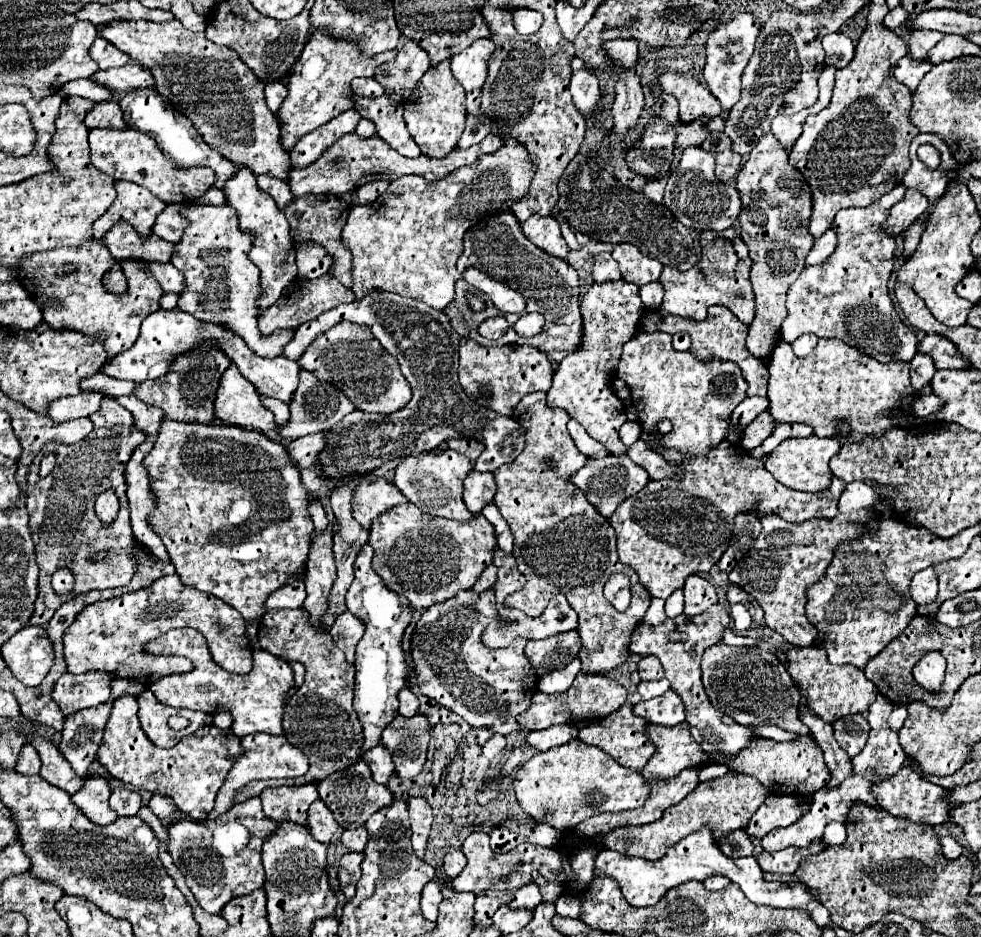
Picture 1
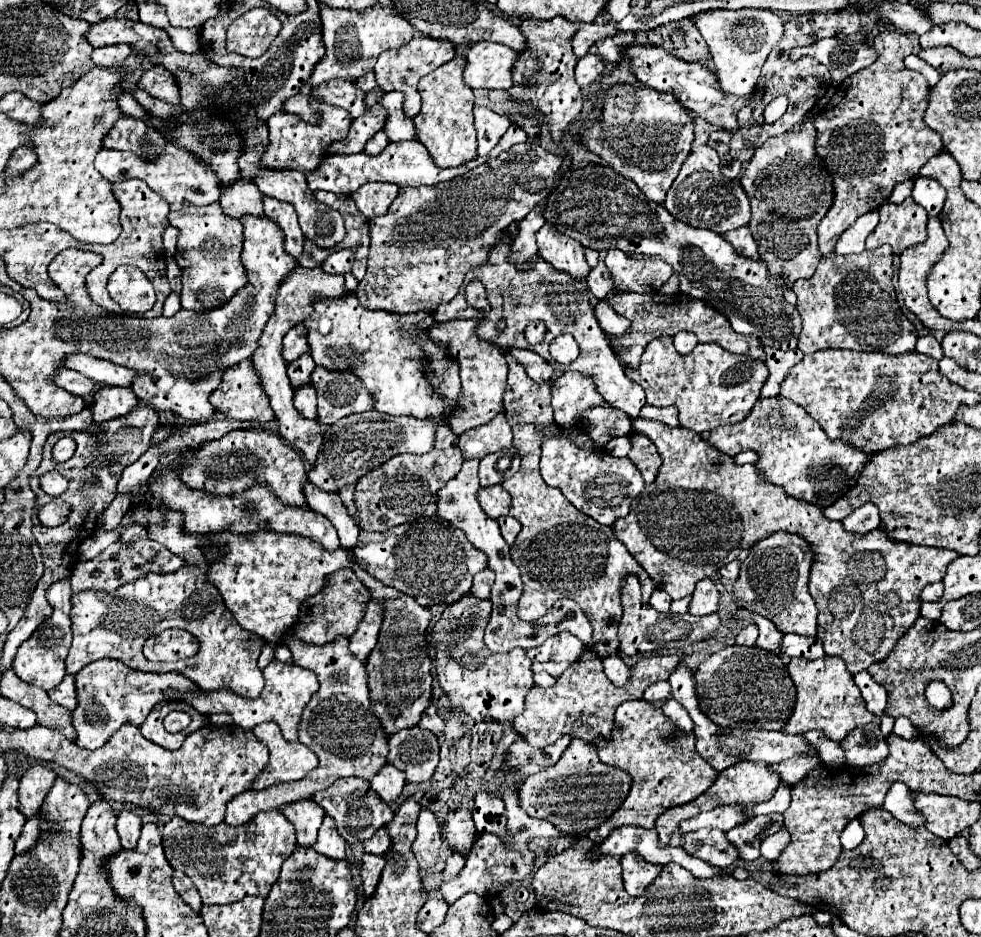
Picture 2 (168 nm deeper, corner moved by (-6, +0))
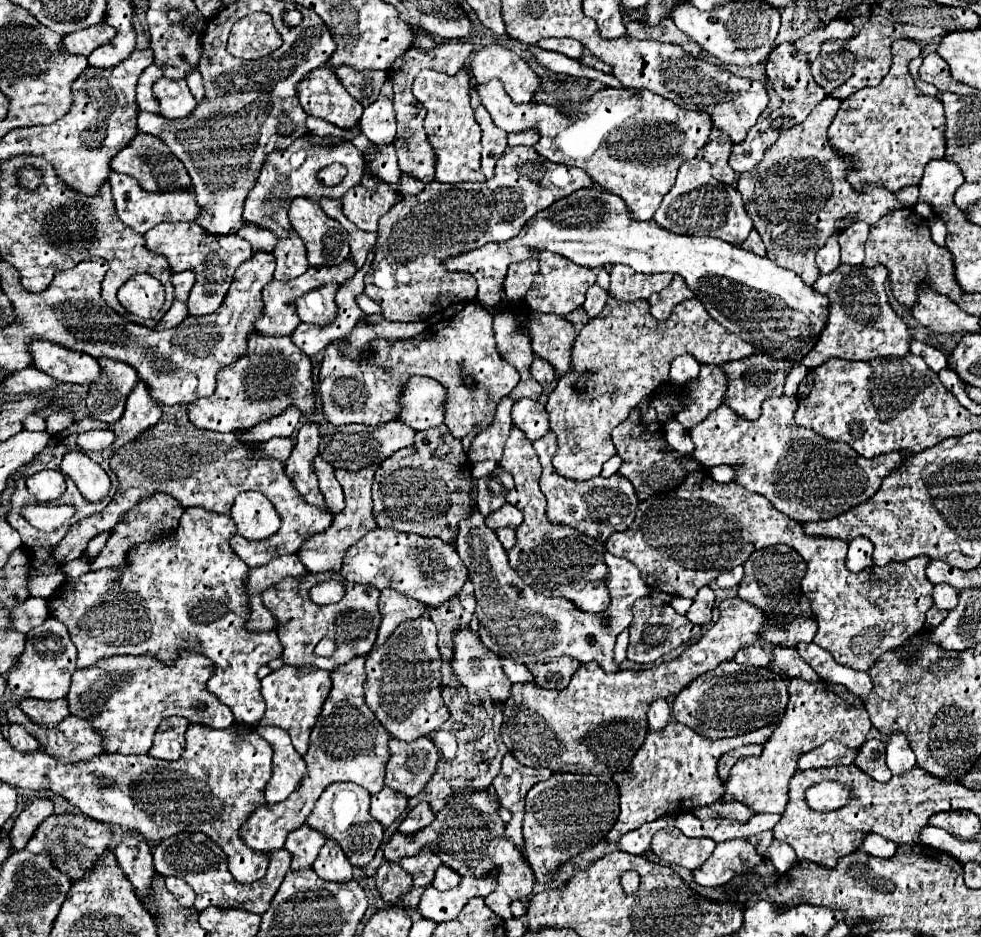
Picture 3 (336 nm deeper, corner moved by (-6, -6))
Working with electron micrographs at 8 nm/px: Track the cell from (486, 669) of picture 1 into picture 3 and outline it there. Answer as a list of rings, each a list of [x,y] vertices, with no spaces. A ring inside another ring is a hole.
[[[461,629],[455,633],[455,657],[451,661],[451,667],[455,671],[455,677],[467,687],[469,699],[473,703],[479,703],[483,699],[493,699],[497,703],[503,703],[511,695],[511,681],[505,677],[501,669],[501,657],[491,653],[485,645],[481,645],[481,639],[471,629]]]

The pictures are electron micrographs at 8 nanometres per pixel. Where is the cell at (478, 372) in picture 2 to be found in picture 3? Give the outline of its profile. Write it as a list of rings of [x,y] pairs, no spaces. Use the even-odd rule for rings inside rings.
[[[469,303],[455,317],[427,327],[427,331],[415,339],[401,339],[395,343],[389,339],[377,339],[371,343],[371,359],[367,359],[367,363],[339,355],[339,341],[331,343],[325,349],[319,371],[319,391],[327,421],[333,425],[361,423],[369,427],[395,421],[399,413],[399,391],[403,391],[403,379],[407,379],[407,375],[421,375],[447,387],[445,425],[455,437],[461,439],[471,429],[483,431],[483,427],[493,421],[497,403],[519,383],[517,369],[503,361],[495,347],[491,325],[493,317],[481,305]],[[459,371],[473,375],[473,389],[463,385]]]

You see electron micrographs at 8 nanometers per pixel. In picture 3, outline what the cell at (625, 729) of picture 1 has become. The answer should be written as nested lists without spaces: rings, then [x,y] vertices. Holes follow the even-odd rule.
[[[671,721],[661,733],[649,731],[643,747],[631,761],[629,771],[613,775],[613,781],[618,784],[620,792],[620,814],[605,841],[618,843],[621,835],[639,829],[641,825],[655,821],[661,815],[681,815],[689,813],[697,805],[715,803],[725,793],[724,783],[717,777],[719,757],[741,745],[763,745],[771,737],[771,731],[775,731],[775,725],[761,727],[759,731],[749,731],[747,735],[739,735],[733,739],[717,741],[695,735],[693,729],[677,721]]]

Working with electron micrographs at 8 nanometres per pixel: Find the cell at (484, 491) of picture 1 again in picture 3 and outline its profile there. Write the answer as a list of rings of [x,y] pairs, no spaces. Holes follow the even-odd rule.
[[[505,503],[499,511],[491,513],[485,523],[487,523],[487,527],[491,527],[491,529],[499,529],[499,527],[517,529],[517,527],[523,523],[523,513],[521,513],[517,507]]]

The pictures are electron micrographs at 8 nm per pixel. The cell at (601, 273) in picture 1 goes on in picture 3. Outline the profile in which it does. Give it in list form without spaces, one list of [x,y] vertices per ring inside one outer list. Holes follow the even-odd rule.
[[[597,283],[589,287],[589,291],[585,295],[585,303],[583,303],[583,309],[585,309],[589,319],[593,319],[593,317],[597,317],[601,313],[601,309],[605,307],[607,297],[609,297],[609,293],[605,289],[601,289]]]

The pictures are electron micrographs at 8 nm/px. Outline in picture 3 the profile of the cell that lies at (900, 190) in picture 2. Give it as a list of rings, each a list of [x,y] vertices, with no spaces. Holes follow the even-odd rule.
[[[909,185],[909,187],[901,187],[897,191],[897,199],[905,205],[915,205],[917,203],[917,197],[919,197],[919,187],[917,185]]]

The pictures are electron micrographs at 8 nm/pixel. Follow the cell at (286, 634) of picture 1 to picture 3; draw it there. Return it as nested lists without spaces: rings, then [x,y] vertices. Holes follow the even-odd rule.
[[[355,657],[343,667],[331,673],[333,689],[323,705],[323,711],[311,731],[309,751],[303,755],[307,765],[307,775],[299,781],[299,787],[281,803],[259,807],[249,821],[241,827],[241,839],[257,851],[277,851],[285,845],[285,839],[291,831],[299,829],[319,795],[337,781],[351,781],[365,787],[371,795],[383,789],[385,763],[389,759],[389,735],[375,715],[365,705],[363,683],[365,683],[365,657]],[[341,703],[341,705],[339,705]]]

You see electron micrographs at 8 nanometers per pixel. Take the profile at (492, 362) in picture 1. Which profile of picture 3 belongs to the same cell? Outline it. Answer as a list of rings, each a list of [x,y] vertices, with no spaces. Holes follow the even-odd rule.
[[[535,357],[535,361],[533,361],[531,375],[533,375],[535,381],[539,381],[541,385],[555,381],[555,369],[551,367],[551,363],[547,363],[545,359],[539,359],[539,357]]]

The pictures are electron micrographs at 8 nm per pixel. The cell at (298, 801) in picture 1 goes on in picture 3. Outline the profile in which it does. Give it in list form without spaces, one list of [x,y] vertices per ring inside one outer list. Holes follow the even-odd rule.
[[[305,825],[297,831],[293,831],[285,843],[285,849],[293,855],[291,869],[295,871],[295,869],[311,867],[319,855],[319,849],[323,847],[323,843],[325,843],[325,837]]]

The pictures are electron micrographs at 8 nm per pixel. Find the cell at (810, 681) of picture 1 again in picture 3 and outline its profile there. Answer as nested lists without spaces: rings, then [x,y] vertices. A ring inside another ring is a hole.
[[[803,679],[789,681],[789,703],[775,733],[763,747],[761,757],[743,757],[731,767],[723,799],[739,801],[757,813],[783,813],[789,799],[789,779],[797,771],[799,755],[813,751],[825,741],[841,741],[847,747],[861,747],[871,729],[863,699],[853,695],[847,687],[819,681],[807,683]]]

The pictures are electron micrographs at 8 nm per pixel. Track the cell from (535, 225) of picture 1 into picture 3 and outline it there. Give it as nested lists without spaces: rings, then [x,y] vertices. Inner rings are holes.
[[[543,251],[539,257],[539,277],[533,279],[531,289],[527,291],[527,305],[533,311],[541,311],[541,313],[553,313],[553,315],[569,315],[575,309],[579,309],[585,301],[585,291],[595,283],[597,279],[597,271],[595,269],[587,269],[575,263],[569,263],[565,257]]]

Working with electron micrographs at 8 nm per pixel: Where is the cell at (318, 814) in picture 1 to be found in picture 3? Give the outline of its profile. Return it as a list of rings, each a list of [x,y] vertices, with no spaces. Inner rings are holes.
[[[325,841],[325,845],[321,847],[321,853],[317,857],[317,861],[313,863],[313,869],[325,881],[347,883],[347,881],[353,879],[353,867],[351,867],[351,863],[347,861],[347,857],[339,849],[339,845],[333,843],[333,841]]]

